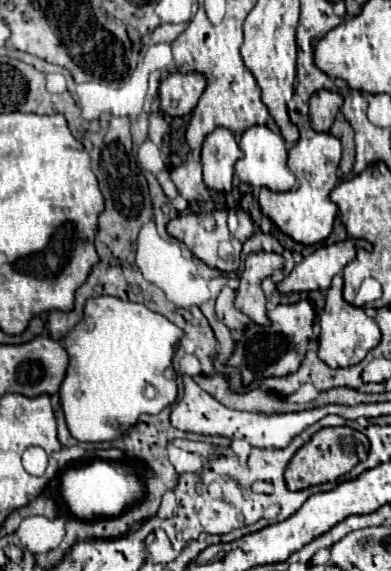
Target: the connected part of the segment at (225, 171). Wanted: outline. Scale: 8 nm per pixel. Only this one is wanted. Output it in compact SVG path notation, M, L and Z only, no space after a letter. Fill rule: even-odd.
M216 128L202 144L204 184L218 192L230 192L234 164L242 156L234 134L228 128Z

